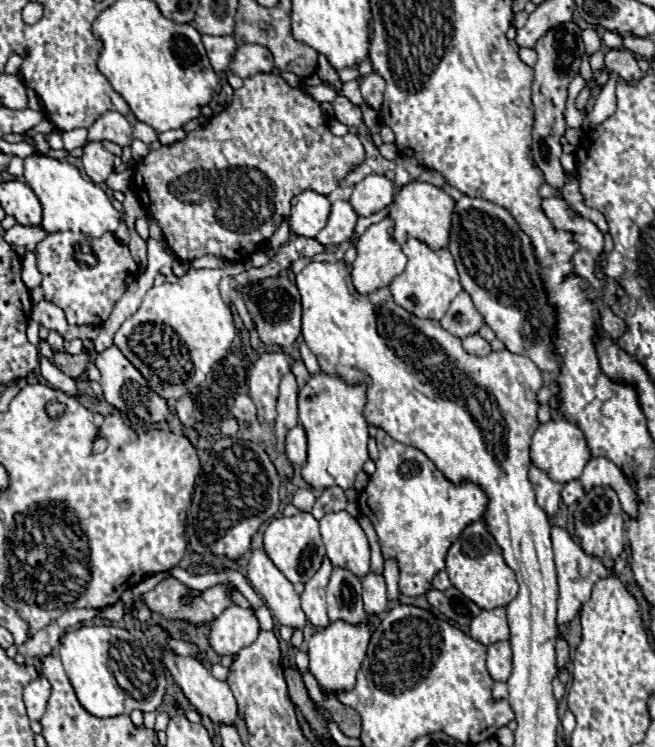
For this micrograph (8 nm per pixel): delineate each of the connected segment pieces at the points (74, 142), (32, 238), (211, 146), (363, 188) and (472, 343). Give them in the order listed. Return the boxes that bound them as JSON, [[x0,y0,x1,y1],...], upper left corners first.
[[62,129,86,151],[4,225,48,257],[134,73,364,263],[350,175,394,217],[462,335,492,357]]

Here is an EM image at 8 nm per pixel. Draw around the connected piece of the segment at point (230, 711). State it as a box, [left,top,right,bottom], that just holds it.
[162,651,238,727]

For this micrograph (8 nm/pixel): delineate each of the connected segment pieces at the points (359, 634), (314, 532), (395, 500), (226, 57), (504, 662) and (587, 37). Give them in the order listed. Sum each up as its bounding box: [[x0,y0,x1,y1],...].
[[308,619,372,691],[264,513,326,583],[358,429,488,597],[202,35,236,73],[488,641,512,681],[580,29,602,55]]

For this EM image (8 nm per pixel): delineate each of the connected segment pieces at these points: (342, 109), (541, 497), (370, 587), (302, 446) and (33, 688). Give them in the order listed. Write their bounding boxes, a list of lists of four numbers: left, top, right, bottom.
[[332,95,362,127],[530,465,564,517],[362,571,388,615],[286,425,308,465],[24,675,50,719]]

